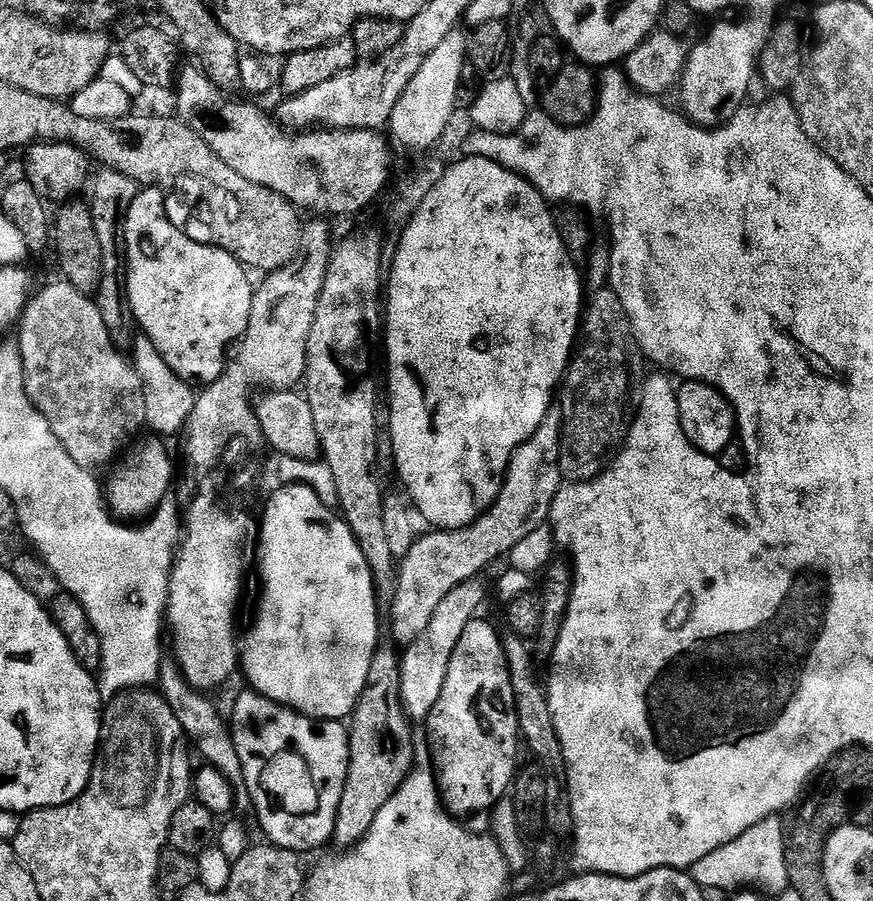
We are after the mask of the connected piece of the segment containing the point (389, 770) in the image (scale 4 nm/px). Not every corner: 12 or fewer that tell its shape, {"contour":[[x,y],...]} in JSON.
{"contour":[[365,689],[333,837],[367,836],[415,765],[401,695]]}

